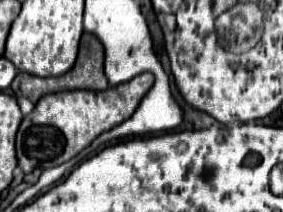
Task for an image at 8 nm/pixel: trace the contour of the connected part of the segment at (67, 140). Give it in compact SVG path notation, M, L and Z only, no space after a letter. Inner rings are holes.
M141 73L131 81L119 83L105 91L79 89L79 91L61 91L41 97L35 109L27 117L23 117L21 127L17 131L19 167L25 173L31 173L33 169L57 167L73 159L103 131L109 131L115 125L127 121L135 113L143 95L151 89L151 85L153 85L153 75Z

